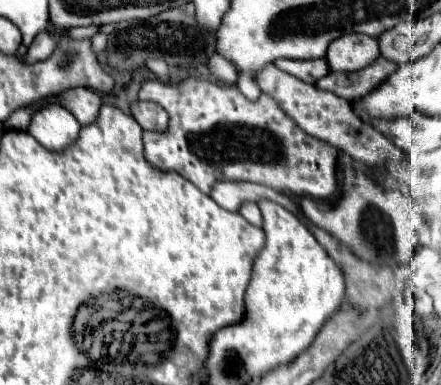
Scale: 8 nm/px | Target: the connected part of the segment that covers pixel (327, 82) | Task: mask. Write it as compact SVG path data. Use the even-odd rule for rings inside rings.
M379 56L373 64L359 72L329 72L325 78L317 82L321 90L329 90L349 102L363 98L371 90L375 90L381 82L389 78L397 70L395 62L389 62L387 58Z

